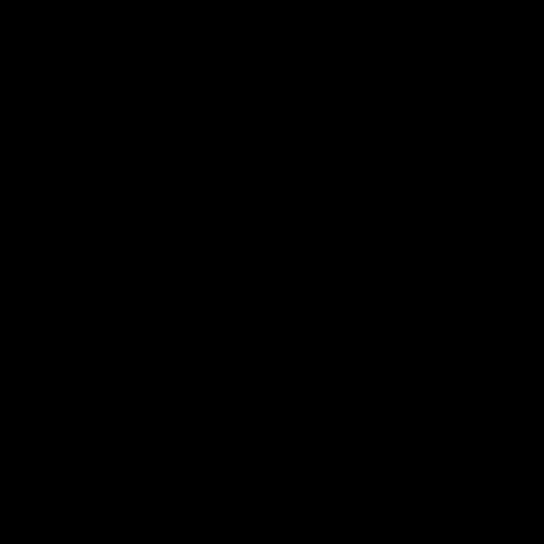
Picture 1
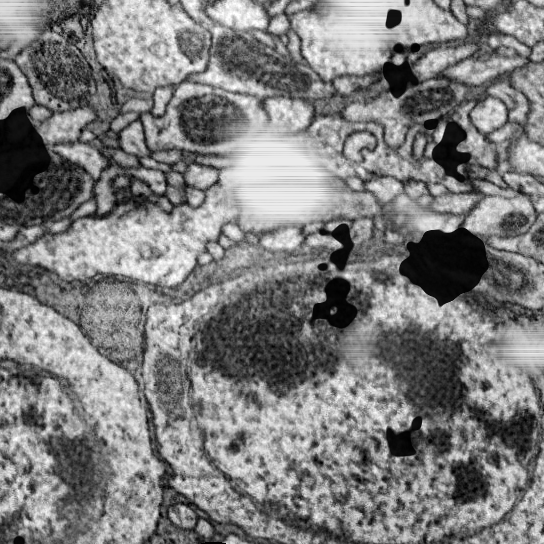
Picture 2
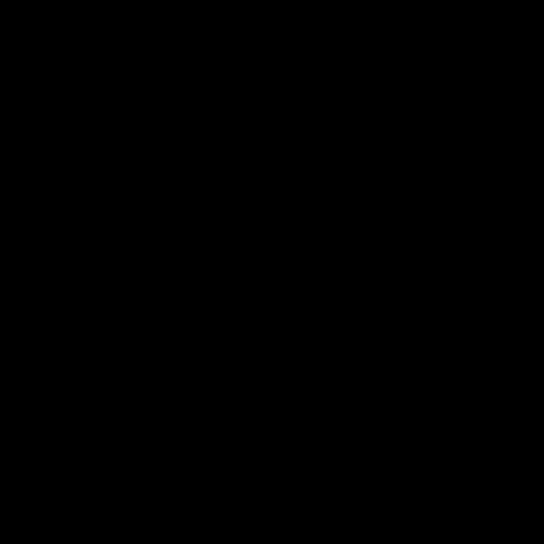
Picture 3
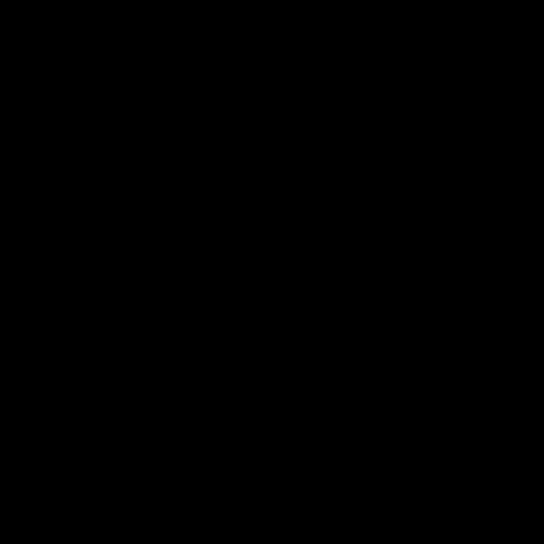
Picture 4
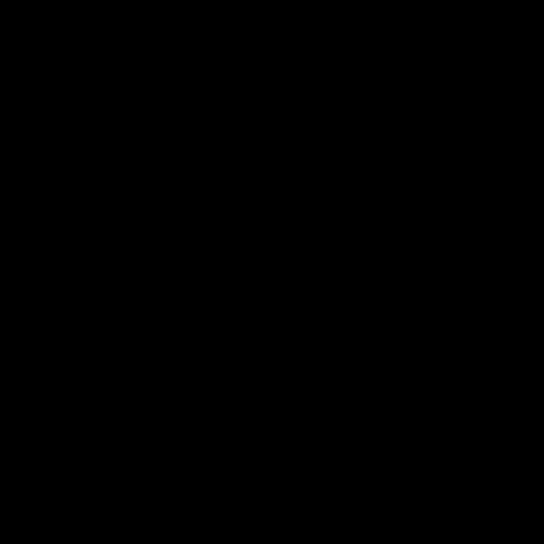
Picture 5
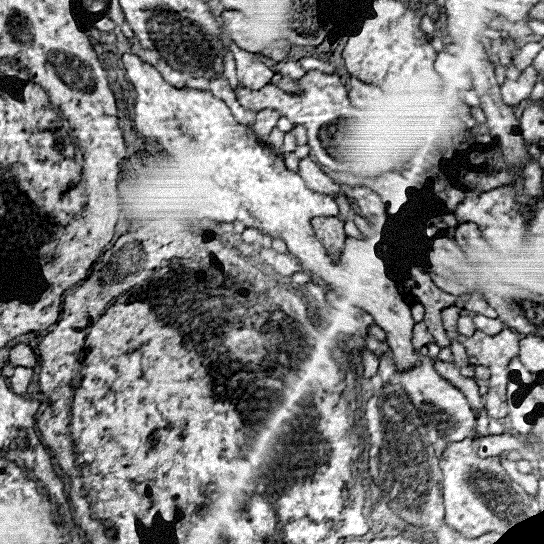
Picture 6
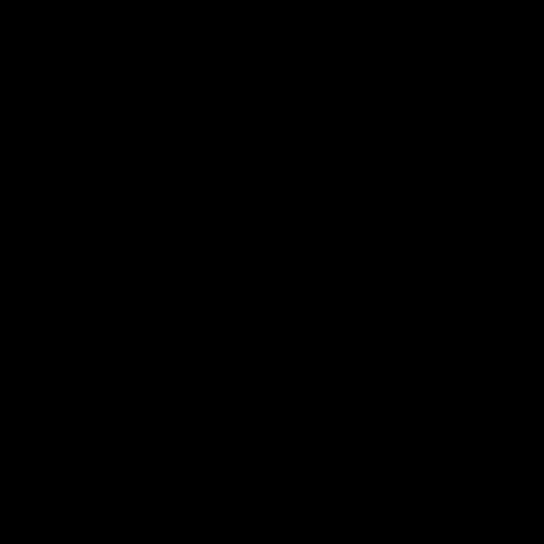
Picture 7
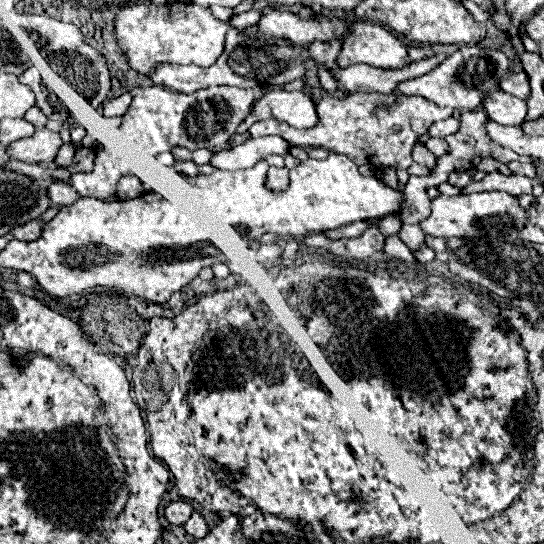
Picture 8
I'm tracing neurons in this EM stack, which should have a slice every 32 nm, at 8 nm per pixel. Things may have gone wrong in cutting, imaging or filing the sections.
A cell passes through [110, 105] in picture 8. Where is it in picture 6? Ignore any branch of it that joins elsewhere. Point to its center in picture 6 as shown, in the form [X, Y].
[311, 65]

